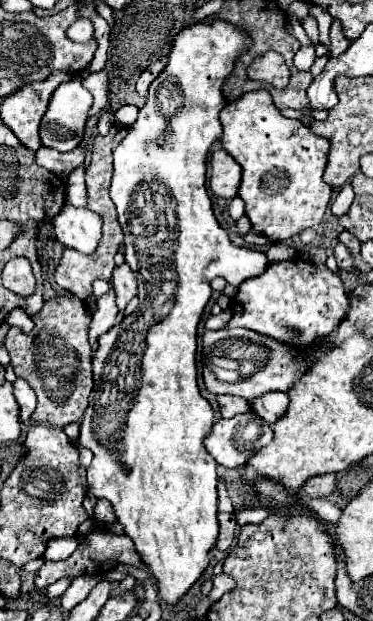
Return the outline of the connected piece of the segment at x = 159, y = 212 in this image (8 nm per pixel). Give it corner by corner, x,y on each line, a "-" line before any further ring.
212,20
212,22
194,22
186,28
182,28
174,42
172,42
172,50
168,54
168,64
166,68
158,74
158,78
150,84
148,90
148,100
144,104
144,108
138,112
138,118
132,126
128,126
128,134
124,136
124,140
120,142
120,146
114,148
114,174
112,174
112,186
110,186
110,196
116,204
118,210
118,218
120,218
120,226
124,230
124,256
126,256
126,264
132,268
132,272
136,274
138,280
138,298
140,304
136,308
136,312
128,318
124,318
120,324
116,324
114,328
110,328
106,334
102,334
98,338
98,346
94,350
92,356
92,372
94,372
94,388
90,394
90,404
84,412
82,424
80,424
80,444
88,450
94,452
94,460
88,466
88,492
92,492
96,498
108,498
114,506
114,512
118,514
118,522
124,526
124,532
134,540
138,554
142,556
144,564
148,564
152,568
154,578
158,580
158,588
160,588
160,596
164,602
174,604
180,596
184,596
184,592
200,578
200,574
204,572
204,568
208,566
208,552
216,542
218,536
218,520
216,520
216,508
218,508
218,496
216,496
216,486
218,486
218,476
216,476
216,462
214,458
210,458
210,452
204,446
204,438
210,434
212,426
214,426
214,410
210,406
210,402
206,398
202,398
200,388
198,388
198,370
196,370
196,330
198,324
202,320
202,314
212,298
212,278
223,277
228,282
236,282
236,286
240,282
244,282
246,278
254,278
260,276
266,266
266,254
258,252
258,250
246,250
246,248
238,248
230,242
228,232
218,224
214,212
212,212
212,202
208,198
206,192
206,158
210,152
210,146
222,136
222,124
218,120
220,110
226,106
224,94
222,94
222,86
226,82
226,78
234,72
236,60
238,56
242,56
248,48
252,46
250,34
246,32
246,28
240,28
228,20

